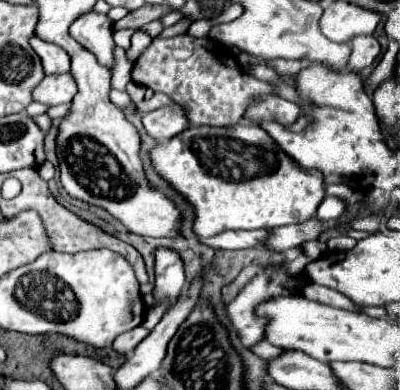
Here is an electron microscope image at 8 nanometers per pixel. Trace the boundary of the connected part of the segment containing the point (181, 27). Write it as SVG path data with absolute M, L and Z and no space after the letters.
M182 18L177 24L164 28L159 37L169 38L179 34L186 33L189 26L191 25L192 20L189 18Z

